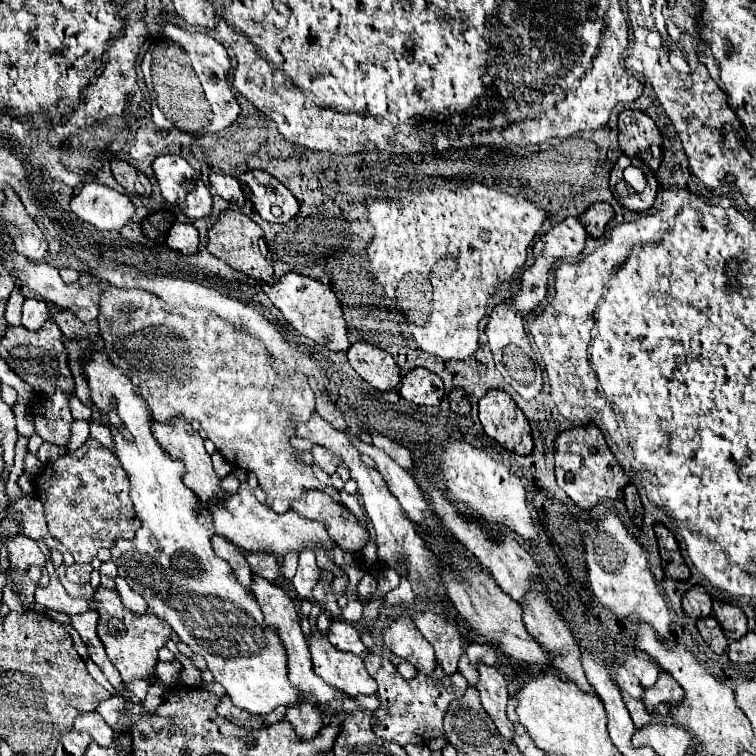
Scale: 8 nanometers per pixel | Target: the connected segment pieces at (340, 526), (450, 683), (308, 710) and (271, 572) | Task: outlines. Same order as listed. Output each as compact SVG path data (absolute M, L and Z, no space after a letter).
M324 490L308 492L298 500L298 504L292 506L292 510L308 520L320 520L344 552L360 552L370 538L368 528L360 524L352 510L336 504Z
M368 654L364 658L364 664L366 664L368 674L378 682L376 694L382 700L382 706L374 712L376 714L374 732L378 738L396 742L400 746L406 746L410 742L424 746L430 740L444 736L444 728L442 728L444 712L446 712L448 704L452 700L460 698L468 688L468 682L464 680L464 676L460 672L454 672L448 676L440 668L440 664L436 664L432 674L418 672L414 680L404 680L392 662L378 654Z
M296 704L296 706L288 708L286 720L292 724L294 732L302 740L312 740L324 726L322 714L318 712L318 708L312 708L310 704Z
M250 552L250 554L246 554L246 560L248 560L248 564L250 564L250 568L256 576L260 576L264 580L270 580L270 582L276 578L278 568L280 568L276 556L264 556L260 552L256 552L256 554Z

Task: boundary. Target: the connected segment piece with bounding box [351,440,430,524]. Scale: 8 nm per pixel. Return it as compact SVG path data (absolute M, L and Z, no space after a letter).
M352 440L351 443L360 454L367 454L372 458L378 472L384 476L384 482L388 484L390 492L402 504L408 518L414 520L416 524L424 522L424 516L428 516L430 506L422 498L422 492L420 492L416 480L412 478L412 474L402 470L384 450L359 440Z

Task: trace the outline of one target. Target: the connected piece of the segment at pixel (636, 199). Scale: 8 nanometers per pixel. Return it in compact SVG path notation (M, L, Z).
M626 157L624 159L626 159L626 164L636 166L644 172L647 186L641 192L636 192L631 189L629 195L626 196L626 198L622 198L622 204L624 204L626 208L630 208L630 210L646 210L646 208L650 208L650 206L656 202L656 188L658 188L656 176L654 176L654 172L639 158Z

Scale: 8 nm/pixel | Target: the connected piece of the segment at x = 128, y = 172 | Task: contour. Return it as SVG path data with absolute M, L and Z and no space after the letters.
M112 158L112 160L110 160L110 166L112 166L112 174L114 174L116 182L118 182L128 194L144 196L144 198L150 196L152 184L150 184L150 180L146 178L146 174L142 174L140 170L136 170L134 166L130 166L128 162L118 160L118 158Z

